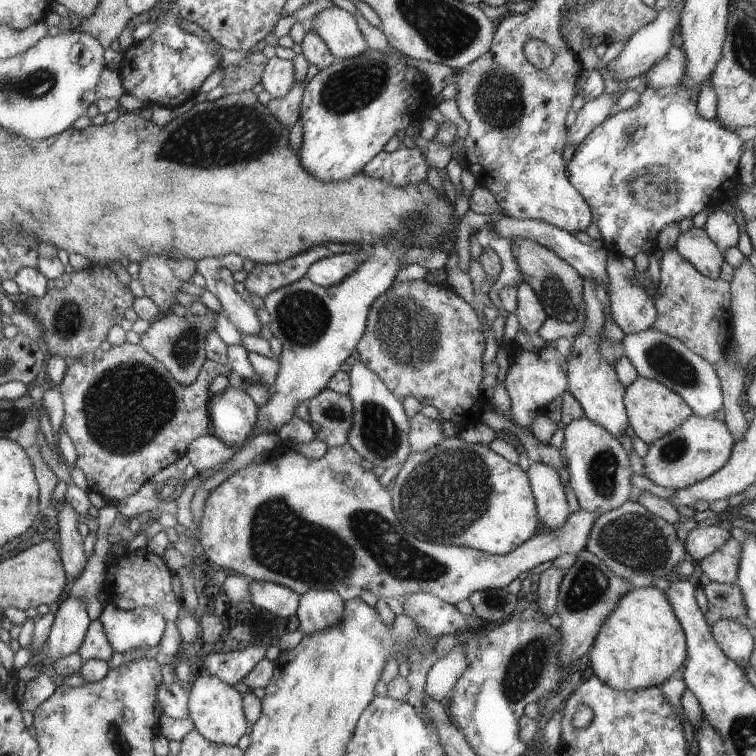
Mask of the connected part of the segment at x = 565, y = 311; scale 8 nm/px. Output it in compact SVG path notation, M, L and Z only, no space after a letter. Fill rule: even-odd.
M529 239L512 240L512 253L524 281L534 290L549 318L572 323L580 316L578 305L583 301L585 280L572 265L556 253Z

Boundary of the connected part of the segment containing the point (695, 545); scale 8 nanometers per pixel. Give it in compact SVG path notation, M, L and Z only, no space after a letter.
M720 526L696 527L688 534L685 551L690 560L702 561L731 540L731 533Z

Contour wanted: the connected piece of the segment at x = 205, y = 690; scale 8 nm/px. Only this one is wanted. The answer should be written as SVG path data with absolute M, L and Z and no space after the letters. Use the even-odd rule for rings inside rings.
M207 673L200 675L191 682L189 688L189 718L195 730L205 740L213 744L238 745L238 740L246 734L249 720L244 712L244 697L232 685L219 680Z

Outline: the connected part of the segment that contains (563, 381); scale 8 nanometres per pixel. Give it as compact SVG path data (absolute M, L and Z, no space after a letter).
M542 348L537 353L522 351L514 361L508 357L508 374L505 385L512 401L510 414L516 425L529 429L540 412L546 415L554 399L569 392L569 373L566 372L566 352L554 348Z

